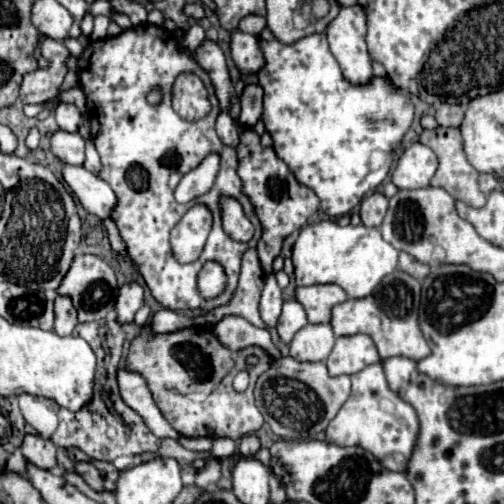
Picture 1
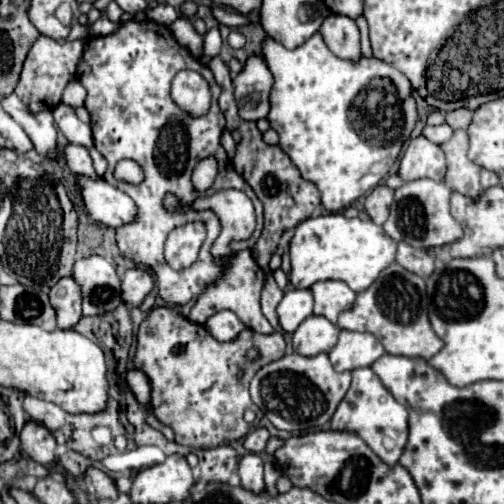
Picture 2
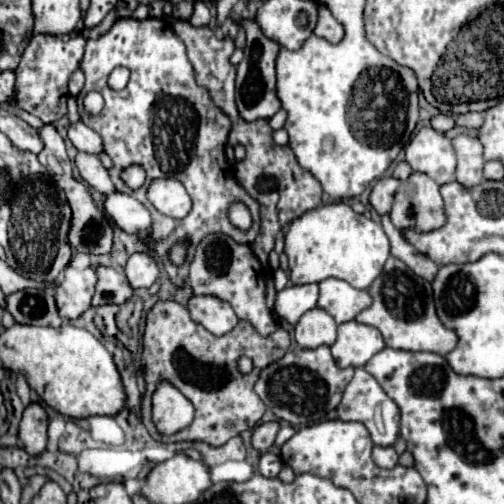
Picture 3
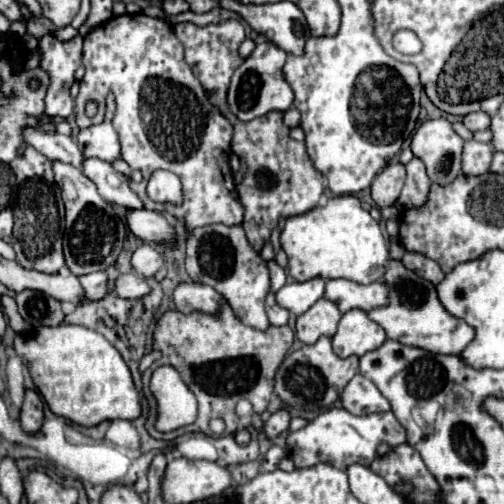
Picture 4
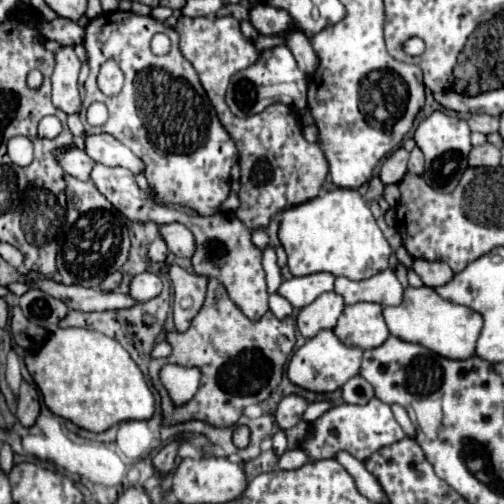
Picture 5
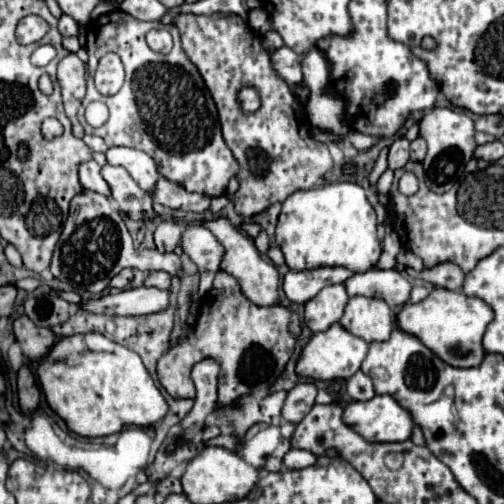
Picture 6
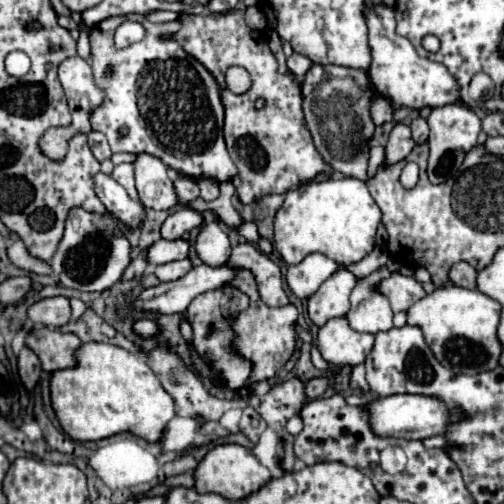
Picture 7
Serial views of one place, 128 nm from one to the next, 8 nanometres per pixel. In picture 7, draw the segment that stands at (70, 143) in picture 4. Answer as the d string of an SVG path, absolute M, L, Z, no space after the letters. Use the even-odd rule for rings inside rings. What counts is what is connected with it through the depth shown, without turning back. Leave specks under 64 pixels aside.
M96 174L96 194L108 208L112 216L116 216L120 222L124 222L128 228L138 228L146 220L146 210L140 202L132 200L126 190L106 174Z

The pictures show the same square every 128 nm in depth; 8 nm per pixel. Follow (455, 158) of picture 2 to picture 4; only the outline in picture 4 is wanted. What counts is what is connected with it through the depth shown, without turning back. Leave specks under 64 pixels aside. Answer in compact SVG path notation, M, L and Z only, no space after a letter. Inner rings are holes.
M476 140L466 142L462 154L462 172L466 176L478 176L488 172L492 156L494 156L494 148L490 144L482 144Z

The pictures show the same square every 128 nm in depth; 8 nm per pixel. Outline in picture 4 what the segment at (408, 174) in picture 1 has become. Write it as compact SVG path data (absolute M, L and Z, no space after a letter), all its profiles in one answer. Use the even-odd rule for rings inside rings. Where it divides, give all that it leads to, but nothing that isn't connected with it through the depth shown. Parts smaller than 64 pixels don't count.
M446 118L422 122L412 136L410 148L426 164L428 178L434 184L444 186L460 176L464 140Z

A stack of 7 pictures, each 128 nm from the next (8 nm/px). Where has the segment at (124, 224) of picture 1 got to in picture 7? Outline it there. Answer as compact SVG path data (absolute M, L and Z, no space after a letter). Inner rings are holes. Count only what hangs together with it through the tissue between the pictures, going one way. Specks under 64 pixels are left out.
M128 14L126 20L136 20L146 28L144 40L118 50L114 46L114 30L122 24L122 16L106 18L90 32L90 44L92 44L92 70L96 84L106 90L104 104L92 114L92 130L98 130L106 134L112 152L146 152L152 156L158 156L168 168L182 170L188 176L206 176L216 182L226 182L236 176L236 166L232 158L228 156L226 144L224 144L224 104L220 98L220 86L216 78L190 54L184 52L184 48L174 42L166 40L164 36L176 32L180 28L180 20L164 22L164 24L152 24L142 14ZM148 94L154 94L154 104L146 98ZM126 126L128 134L118 136L118 128Z

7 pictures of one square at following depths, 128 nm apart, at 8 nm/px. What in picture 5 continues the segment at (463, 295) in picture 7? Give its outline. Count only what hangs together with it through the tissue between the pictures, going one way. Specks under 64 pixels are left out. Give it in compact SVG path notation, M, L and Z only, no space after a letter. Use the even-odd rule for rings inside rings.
M408 286L400 306L384 308L384 320L388 324L390 334L398 336L400 340L422 344L428 350L452 360L472 358L476 350L476 340L482 330L482 316L478 312L472 312L462 304L452 304L440 298L438 292L428 286L422 288Z

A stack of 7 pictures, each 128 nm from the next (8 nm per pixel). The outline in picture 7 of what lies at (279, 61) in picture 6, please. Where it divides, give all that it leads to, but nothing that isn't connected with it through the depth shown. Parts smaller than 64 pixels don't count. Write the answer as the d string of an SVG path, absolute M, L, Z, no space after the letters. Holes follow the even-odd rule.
M292 54L292 56L288 58L288 68L302 80L304 74L312 68L312 60L308 60L308 58L302 56L302 54Z

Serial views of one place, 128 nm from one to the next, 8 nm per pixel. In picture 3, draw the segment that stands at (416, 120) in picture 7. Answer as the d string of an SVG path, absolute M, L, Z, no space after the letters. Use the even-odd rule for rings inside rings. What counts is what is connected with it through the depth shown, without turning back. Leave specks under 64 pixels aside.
M412 172L396 192L390 218L398 230L416 228L430 232L440 228L446 218L438 184L422 172Z

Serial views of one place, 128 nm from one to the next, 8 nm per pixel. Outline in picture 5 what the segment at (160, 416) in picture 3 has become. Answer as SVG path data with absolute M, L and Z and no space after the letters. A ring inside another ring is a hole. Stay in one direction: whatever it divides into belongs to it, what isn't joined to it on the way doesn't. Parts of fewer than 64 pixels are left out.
M172 364L164 366L160 372L160 380L164 382L174 404L178 406L194 396L196 388L200 386L200 378L202 372L198 368L174 368Z

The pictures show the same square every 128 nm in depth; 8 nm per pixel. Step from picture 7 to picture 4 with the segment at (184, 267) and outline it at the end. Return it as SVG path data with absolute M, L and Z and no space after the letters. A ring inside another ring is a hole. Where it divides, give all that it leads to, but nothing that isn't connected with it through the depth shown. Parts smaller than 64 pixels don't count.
M128 272L122 274L116 280L116 294L120 298L128 298L128 300L138 300L146 294L150 294L150 284L146 282L146 278L138 276L136 272Z

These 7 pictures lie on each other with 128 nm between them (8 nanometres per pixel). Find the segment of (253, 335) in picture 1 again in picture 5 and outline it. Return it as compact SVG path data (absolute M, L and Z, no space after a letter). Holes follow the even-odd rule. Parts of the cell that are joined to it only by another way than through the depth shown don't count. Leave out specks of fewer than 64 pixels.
M178 264L168 266L170 280L174 284L174 324L176 332L186 332L192 318L198 314L198 310L204 304L206 296L206 276L188 274Z

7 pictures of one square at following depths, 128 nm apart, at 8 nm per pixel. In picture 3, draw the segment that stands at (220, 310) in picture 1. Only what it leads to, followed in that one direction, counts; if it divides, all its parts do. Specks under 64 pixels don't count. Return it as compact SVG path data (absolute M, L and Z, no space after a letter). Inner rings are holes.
M208 234L196 246L194 260L190 264L190 286L196 294L212 294L226 300L240 320L250 322L260 336L272 334L278 326L266 306L266 268L256 260L248 244L236 244L226 234Z

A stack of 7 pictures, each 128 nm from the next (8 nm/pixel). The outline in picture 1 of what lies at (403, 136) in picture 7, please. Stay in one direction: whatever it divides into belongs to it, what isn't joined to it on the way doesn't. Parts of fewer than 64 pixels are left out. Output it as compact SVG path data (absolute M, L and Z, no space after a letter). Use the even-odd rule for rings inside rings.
M374 192L362 200L360 218L364 226L380 226L388 210L388 198L382 192Z

